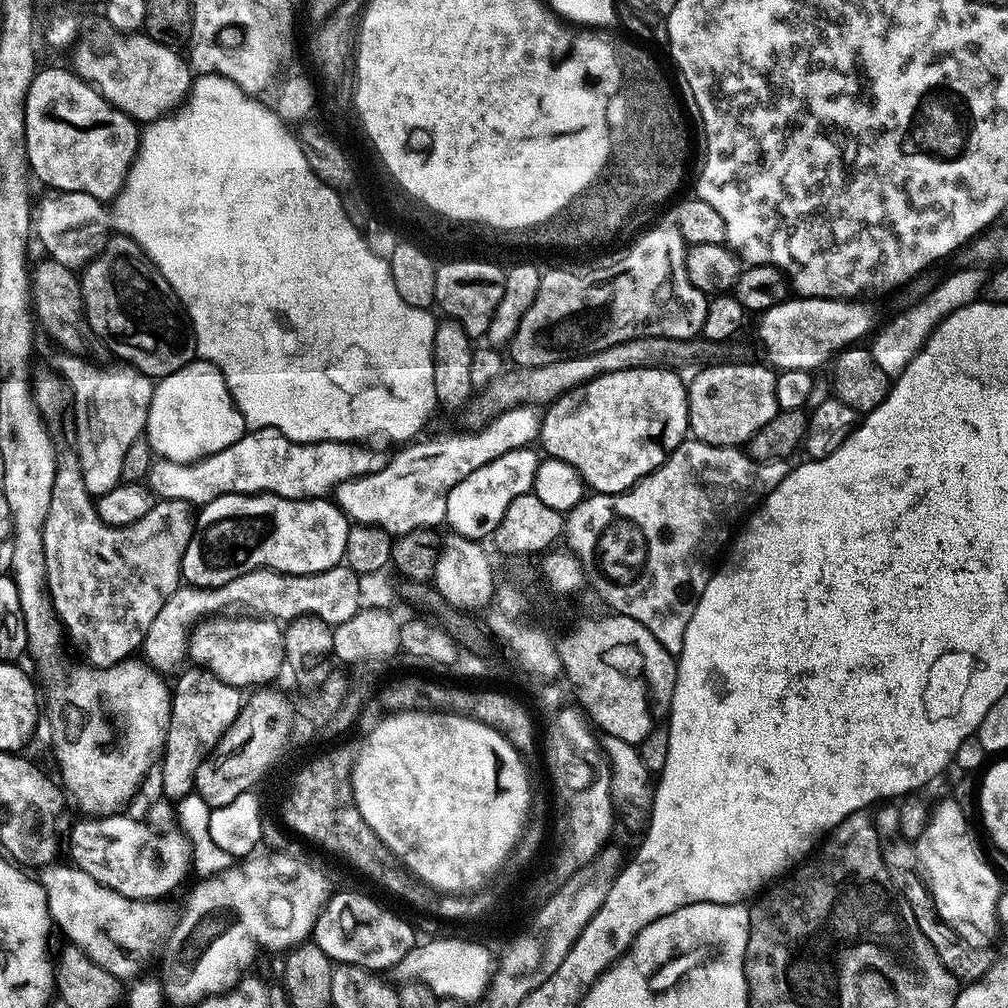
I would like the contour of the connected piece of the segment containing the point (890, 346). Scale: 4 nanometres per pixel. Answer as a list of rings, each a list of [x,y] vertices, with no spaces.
[[[964,268],[961,272],[946,277],[929,296],[922,297],[917,304],[912,304],[905,312],[898,313],[884,329],[881,327],[875,333],[876,341],[870,344],[874,362],[882,366],[882,370],[889,378],[899,376],[900,371],[923,350],[930,334],[950,313],[973,303],[981,295],[985,279],[985,273],[980,273],[976,268]]]

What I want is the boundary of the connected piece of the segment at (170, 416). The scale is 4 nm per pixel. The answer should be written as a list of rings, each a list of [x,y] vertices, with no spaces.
[[[197,358],[182,366],[182,370],[155,381],[146,439],[159,459],[189,464],[234,446],[245,431],[244,419],[226,386],[226,378],[209,360]]]

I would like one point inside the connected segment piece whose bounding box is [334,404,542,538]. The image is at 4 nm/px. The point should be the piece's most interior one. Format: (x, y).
(408, 493)

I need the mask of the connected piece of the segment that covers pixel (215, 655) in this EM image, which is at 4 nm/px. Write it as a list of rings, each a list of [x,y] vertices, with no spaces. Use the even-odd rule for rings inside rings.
[[[214,618],[209,622],[204,622],[193,631],[188,644],[188,656],[193,665],[207,668],[222,682],[241,690],[252,690],[257,686],[268,686],[279,674],[280,668],[285,667],[284,658],[284,628],[275,620],[267,618],[244,618],[248,620],[220,620],[224,618]]]

